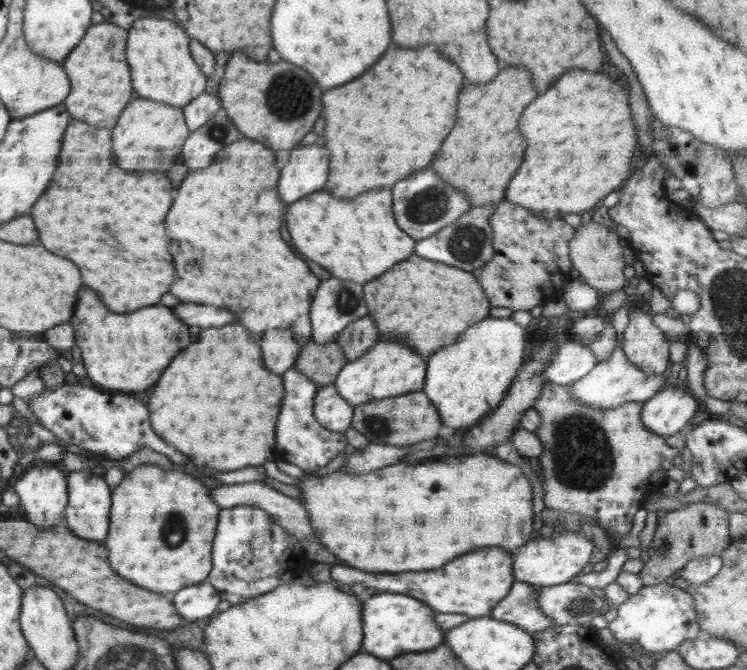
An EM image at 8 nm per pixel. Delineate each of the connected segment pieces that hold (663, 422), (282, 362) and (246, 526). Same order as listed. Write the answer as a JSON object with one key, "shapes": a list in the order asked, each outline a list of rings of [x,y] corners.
{"shapes":[[[[666,386],[644,401],[640,421],[658,435],[673,435],[692,421],[700,400],[682,388]]],[[[268,330],[262,340],[264,366],[281,375],[293,368],[302,346],[290,330]]],[[[240,504],[221,508],[212,544],[212,570],[206,577],[206,581],[220,593],[217,612],[270,592],[284,582],[280,578],[291,565],[290,553],[296,539],[260,507]]]]}

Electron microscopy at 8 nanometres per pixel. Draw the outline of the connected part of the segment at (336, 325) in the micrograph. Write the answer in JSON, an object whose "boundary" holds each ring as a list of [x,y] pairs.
{"boundary":[[[340,278],[324,280],[314,294],[314,302],[312,302],[309,312],[311,340],[319,345],[334,343],[337,340],[337,335],[347,328],[348,324],[366,316],[366,314],[368,314],[368,308],[364,304],[364,292],[362,292],[360,284],[340,280]]]}

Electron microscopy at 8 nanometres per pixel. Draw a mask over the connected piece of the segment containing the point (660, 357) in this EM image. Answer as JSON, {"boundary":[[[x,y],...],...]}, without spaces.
{"boundary":[[[632,306],[629,322],[622,334],[622,350],[628,361],[651,375],[670,369],[670,339],[652,321],[648,308]]]}

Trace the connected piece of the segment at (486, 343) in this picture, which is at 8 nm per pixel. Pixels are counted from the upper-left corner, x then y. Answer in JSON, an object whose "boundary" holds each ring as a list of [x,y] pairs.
{"boundary":[[[488,316],[469,327],[456,344],[442,348],[427,359],[428,374],[423,391],[436,406],[444,426],[467,430],[498,408],[524,364],[530,336],[511,317]]]}

